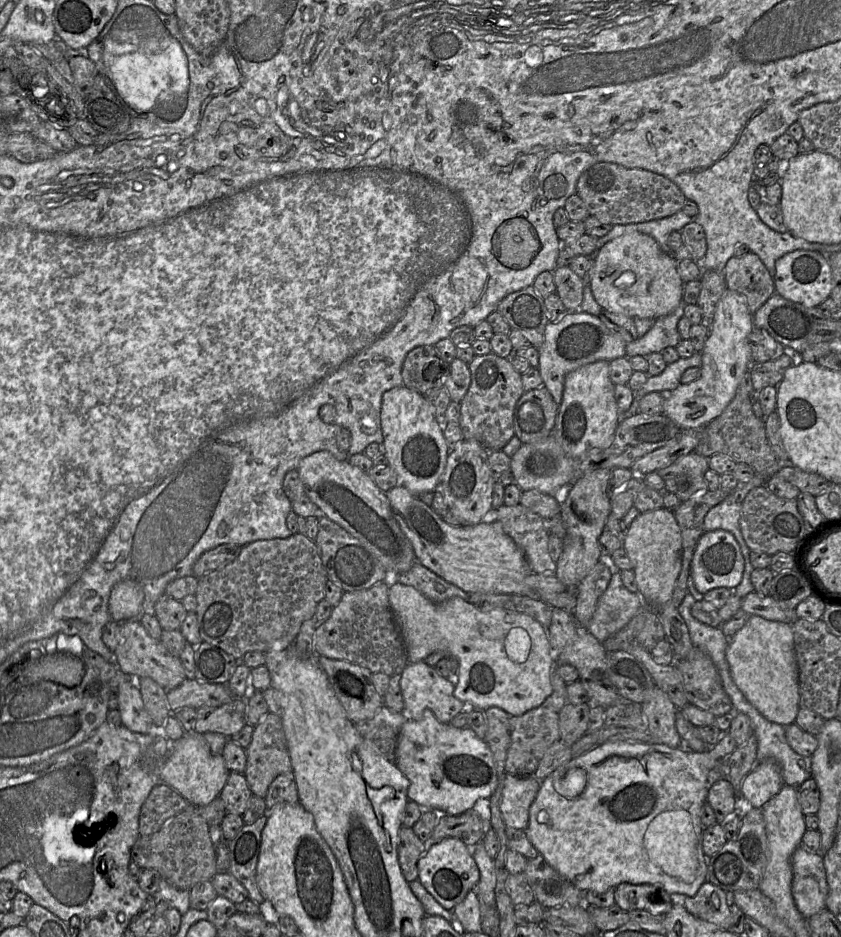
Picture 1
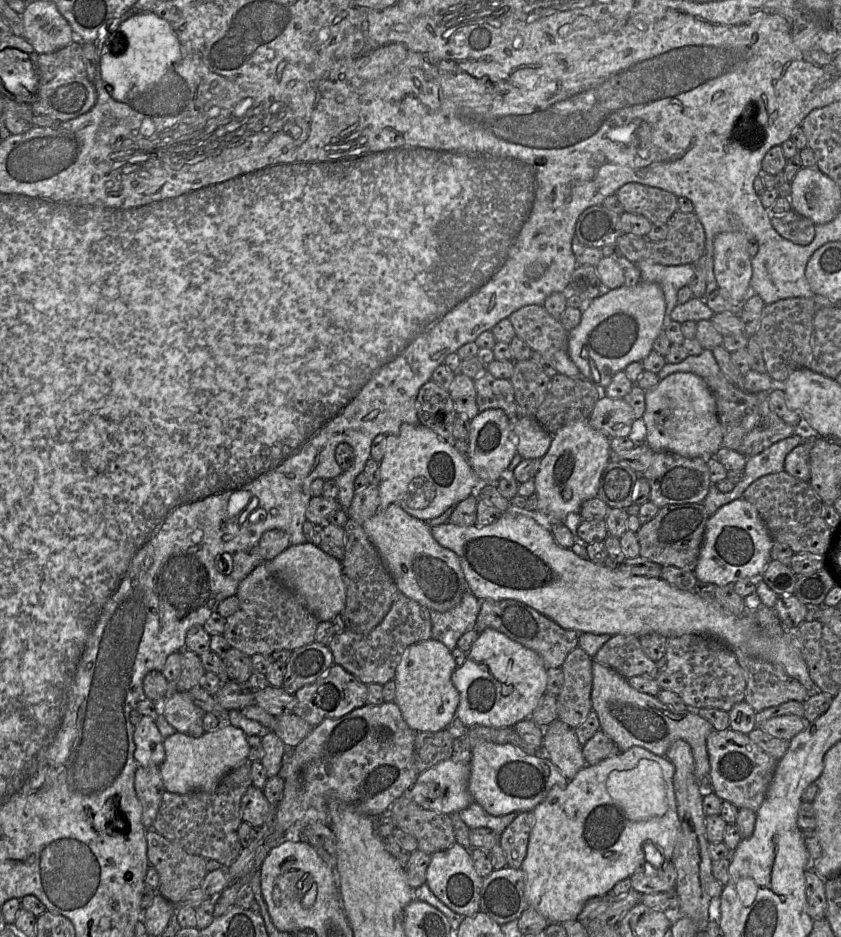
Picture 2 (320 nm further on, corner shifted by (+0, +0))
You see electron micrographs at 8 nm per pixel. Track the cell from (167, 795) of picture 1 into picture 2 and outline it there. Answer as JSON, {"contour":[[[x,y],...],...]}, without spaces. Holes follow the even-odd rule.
{"contour":[[[247,760],[226,774],[212,793],[176,794],[165,791],[151,829],[179,844],[189,854],[230,867],[243,849],[238,837],[238,828],[243,821],[240,806],[243,795],[252,785],[251,763]]]}

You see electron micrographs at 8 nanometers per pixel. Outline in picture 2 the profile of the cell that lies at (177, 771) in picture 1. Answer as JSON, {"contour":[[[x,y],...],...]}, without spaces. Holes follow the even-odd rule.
{"contour":[[[220,721],[217,729],[206,731],[200,737],[177,731],[165,738],[165,760],[159,766],[159,772],[166,791],[176,794],[214,792],[226,774],[248,760],[247,737],[240,728]]]}

